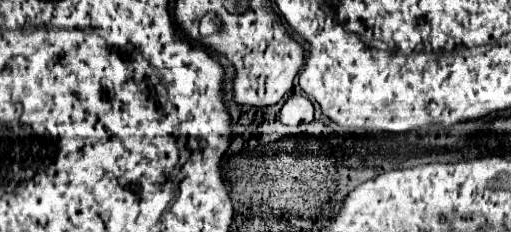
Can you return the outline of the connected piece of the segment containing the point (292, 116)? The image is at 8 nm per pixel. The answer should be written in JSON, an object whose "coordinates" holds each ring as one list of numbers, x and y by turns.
{"coordinates":[[293,94,281,108,281,124,297,126,313,120,313,102,305,94]]}

